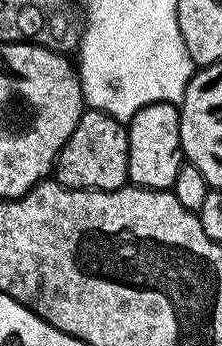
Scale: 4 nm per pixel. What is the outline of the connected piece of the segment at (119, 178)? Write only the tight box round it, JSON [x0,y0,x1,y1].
[56,109,130,191]

